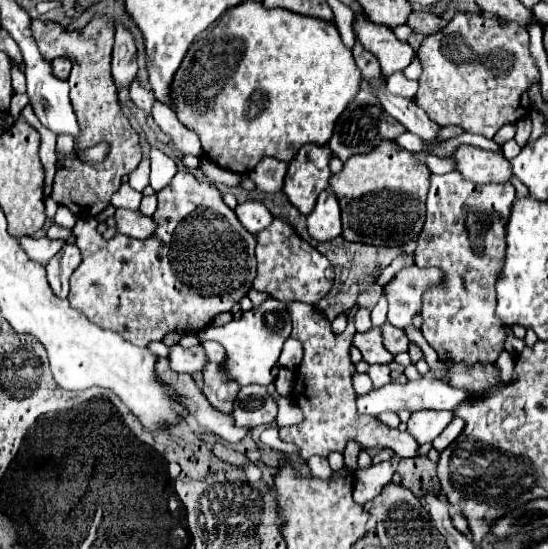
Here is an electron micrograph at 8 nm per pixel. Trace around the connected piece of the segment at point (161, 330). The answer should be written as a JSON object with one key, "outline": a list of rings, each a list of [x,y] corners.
{"outline":[[[178,171],[178,177],[172,179],[170,185],[166,185],[162,191],[158,191],[158,209],[154,213],[154,219],[158,223],[158,229],[154,233],[154,237],[150,239],[138,240],[130,238],[122,233],[116,233],[112,239],[104,239],[100,233],[96,233],[96,219],[78,219],[76,225],[74,225],[74,235],[76,235],[76,245],[80,245],[80,251],[82,251],[82,263],[80,267],[72,273],[70,277],[70,305],[82,313],[88,315],[88,319],[104,329],[110,329],[110,331],[116,331],[120,333],[126,341],[138,345],[138,347],[146,347],[150,341],[162,341],[166,337],[166,333],[170,331],[182,331],[182,333],[196,333],[196,331],[202,331],[210,325],[210,321],[218,315],[218,313],[224,313],[224,311],[230,311],[246,293],[248,289],[252,287],[252,281],[254,281],[254,275],[256,275],[256,257],[254,257],[254,247],[256,247],[256,239],[252,233],[248,233],[236,219],[236,213],[222,201],[222,195],[220,191],[208,183],[208,181],[200,181],[200,179],[194,179],[188,171]]]}

